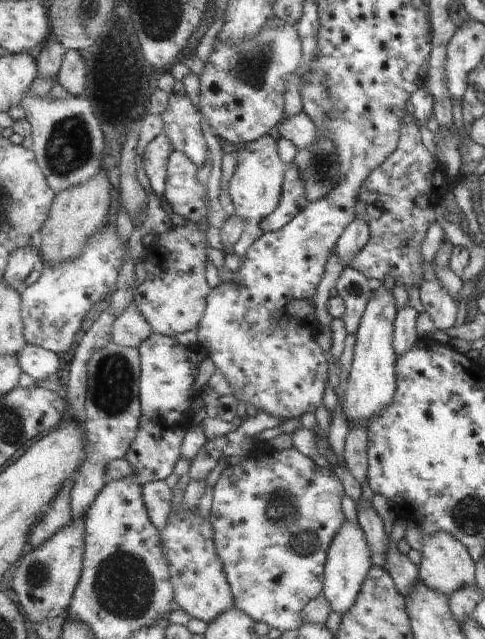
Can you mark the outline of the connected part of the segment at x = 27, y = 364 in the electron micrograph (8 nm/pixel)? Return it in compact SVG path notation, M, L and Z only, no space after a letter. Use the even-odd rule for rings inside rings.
M27 344L17 357L23 372L35 380L46 380L60 370L58 354L41 346Z

